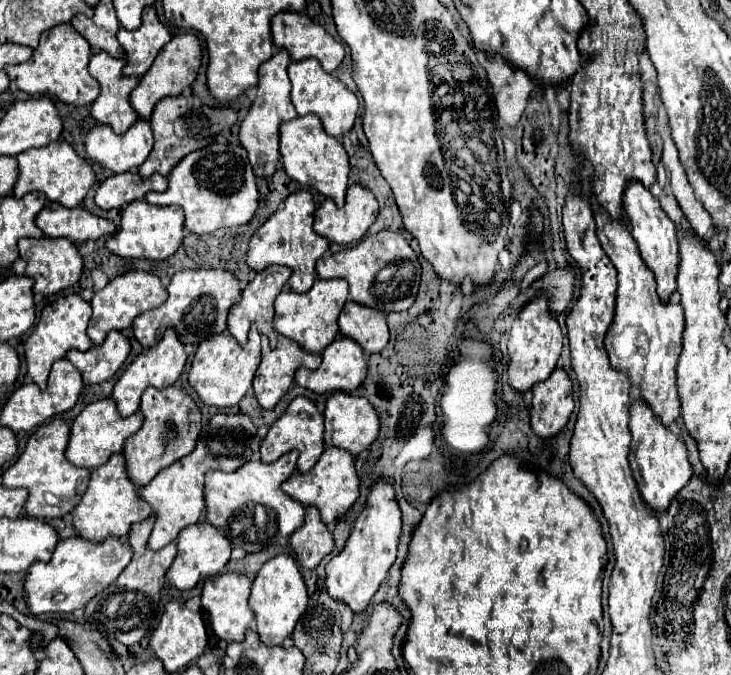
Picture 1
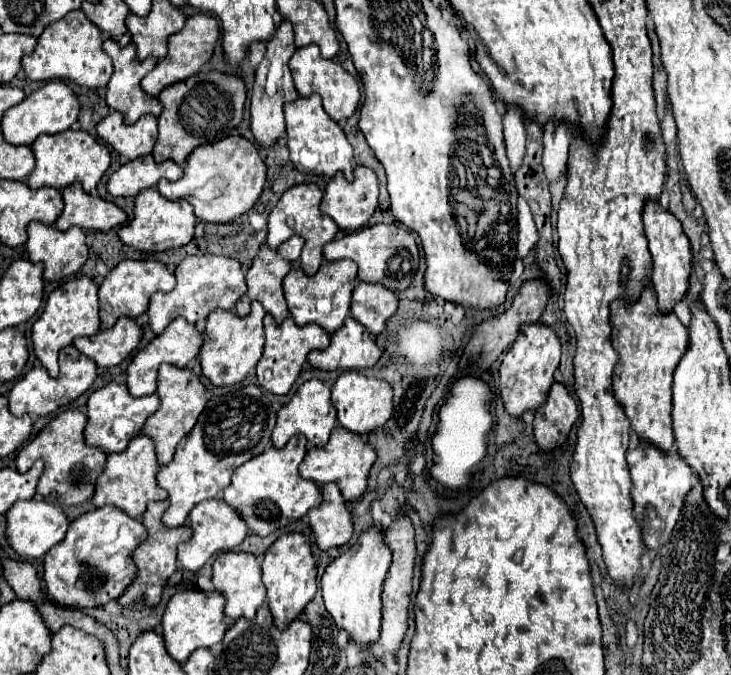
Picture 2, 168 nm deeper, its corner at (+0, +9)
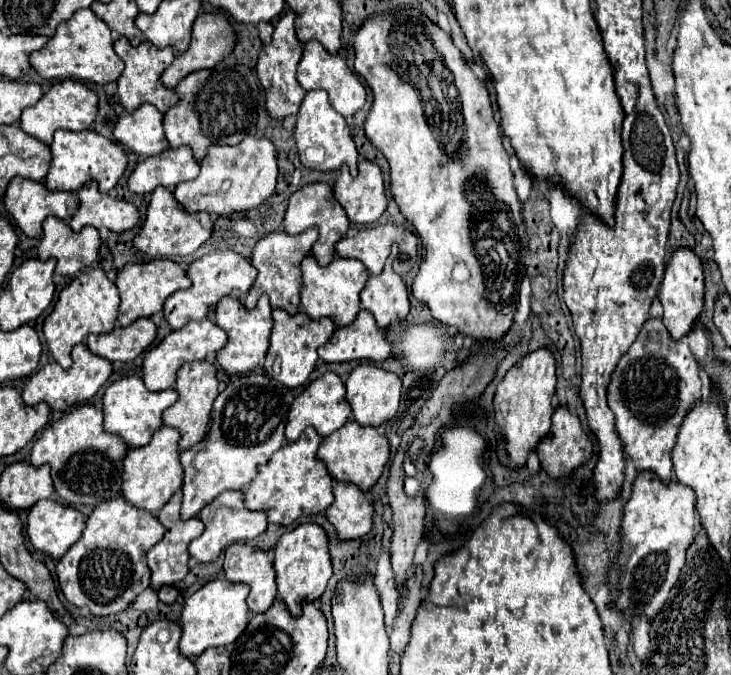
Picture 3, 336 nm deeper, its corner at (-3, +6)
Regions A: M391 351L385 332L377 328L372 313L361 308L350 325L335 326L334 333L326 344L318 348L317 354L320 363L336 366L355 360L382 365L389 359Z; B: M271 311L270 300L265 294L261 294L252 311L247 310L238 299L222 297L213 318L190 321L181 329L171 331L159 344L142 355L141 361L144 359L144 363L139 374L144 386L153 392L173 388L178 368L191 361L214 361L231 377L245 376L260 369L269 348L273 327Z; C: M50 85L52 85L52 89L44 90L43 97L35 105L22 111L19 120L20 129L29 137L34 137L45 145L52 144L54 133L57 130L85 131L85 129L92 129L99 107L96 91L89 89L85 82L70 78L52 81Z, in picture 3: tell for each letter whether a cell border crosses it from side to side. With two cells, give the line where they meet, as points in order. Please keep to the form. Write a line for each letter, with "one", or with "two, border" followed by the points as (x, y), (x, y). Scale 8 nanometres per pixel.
A: one
B: two, border (213, 318), (226, 335), (225, 342), (214, 354), (214, 360)
C: one

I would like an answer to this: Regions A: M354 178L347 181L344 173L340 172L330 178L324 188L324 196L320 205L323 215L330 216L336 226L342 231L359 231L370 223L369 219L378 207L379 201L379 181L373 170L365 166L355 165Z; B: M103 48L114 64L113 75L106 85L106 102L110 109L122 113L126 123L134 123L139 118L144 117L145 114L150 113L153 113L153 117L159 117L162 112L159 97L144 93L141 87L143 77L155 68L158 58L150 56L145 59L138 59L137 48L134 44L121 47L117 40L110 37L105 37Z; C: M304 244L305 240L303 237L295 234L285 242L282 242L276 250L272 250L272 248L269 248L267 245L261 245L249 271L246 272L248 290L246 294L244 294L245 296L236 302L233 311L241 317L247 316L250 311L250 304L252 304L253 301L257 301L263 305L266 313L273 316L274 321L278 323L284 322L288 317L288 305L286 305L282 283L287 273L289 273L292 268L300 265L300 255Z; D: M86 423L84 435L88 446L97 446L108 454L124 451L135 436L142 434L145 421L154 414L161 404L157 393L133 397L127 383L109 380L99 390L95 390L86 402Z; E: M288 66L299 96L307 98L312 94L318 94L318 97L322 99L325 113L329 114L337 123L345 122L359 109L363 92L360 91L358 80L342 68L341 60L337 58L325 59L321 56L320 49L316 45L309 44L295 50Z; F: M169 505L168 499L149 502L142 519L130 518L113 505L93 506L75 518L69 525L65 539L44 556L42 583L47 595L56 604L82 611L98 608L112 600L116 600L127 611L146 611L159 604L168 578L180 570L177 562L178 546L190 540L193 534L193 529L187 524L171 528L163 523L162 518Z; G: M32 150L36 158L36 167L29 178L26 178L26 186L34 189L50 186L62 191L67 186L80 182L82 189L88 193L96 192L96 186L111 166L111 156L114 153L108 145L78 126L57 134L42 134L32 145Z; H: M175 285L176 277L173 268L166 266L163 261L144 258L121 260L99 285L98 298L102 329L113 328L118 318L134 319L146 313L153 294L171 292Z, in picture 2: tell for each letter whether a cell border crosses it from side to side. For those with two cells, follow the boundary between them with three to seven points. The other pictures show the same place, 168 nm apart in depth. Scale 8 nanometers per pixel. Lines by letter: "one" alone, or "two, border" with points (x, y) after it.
A: one
B: one
C: one
D: one
E: one
F: two, border (142, 519), (147, 535), (133, 551), (136, 575), (130, 586), (115, 599)
G: one
H: one

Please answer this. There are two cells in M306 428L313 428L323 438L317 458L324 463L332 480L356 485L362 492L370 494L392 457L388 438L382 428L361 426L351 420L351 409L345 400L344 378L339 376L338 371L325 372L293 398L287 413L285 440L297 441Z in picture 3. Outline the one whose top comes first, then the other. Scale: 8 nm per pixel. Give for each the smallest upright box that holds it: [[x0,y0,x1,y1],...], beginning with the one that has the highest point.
[[284,370,351,442],[317,420,391,494]]

